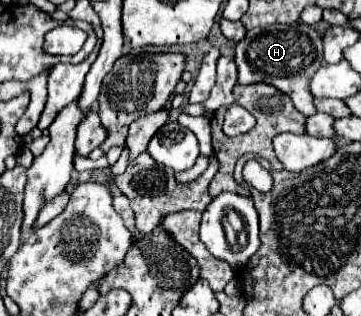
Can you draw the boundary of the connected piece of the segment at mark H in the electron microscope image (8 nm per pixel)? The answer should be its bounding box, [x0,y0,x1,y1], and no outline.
[235,22,323,116]

